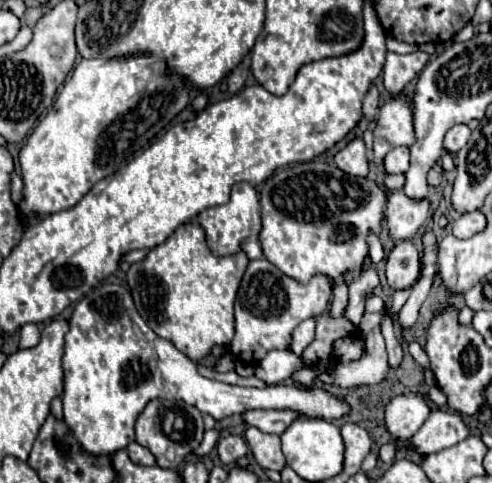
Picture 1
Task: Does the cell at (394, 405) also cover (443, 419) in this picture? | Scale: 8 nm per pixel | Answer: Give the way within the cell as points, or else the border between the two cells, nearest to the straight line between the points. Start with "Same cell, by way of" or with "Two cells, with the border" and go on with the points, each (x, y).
Two cells, with the border (410, 441), (410, 439), (419, 431), (419, 428), (421, 428), (421, 426), (425, 423), (425, 420), (427, 420), (429, 414), (431, 414), (433, 406)

